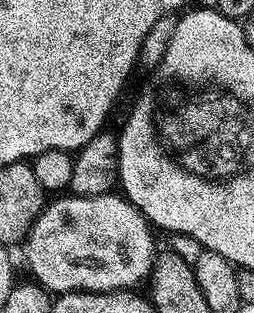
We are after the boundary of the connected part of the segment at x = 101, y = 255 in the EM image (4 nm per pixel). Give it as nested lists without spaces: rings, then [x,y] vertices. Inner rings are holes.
[[[118,193],[64,196],[55,198],[54,203],[49,202],[45,206],[26,238],[24,248],[26,247],[28,265],[36,275],[35,282],[58,295],[88,292],[88,285],[96,285],[96,281],[104,281],[104,293],[120,289],[129,290],[135,288],[139,282],[141,284],[151,274],[156,254],[153,230],[148,219],[132,205],[131,201]],[[88,229],[96,233],[96,245],[92,245],[92,261],[80,261],[80,253],[88,257],[88,249],[80,249],[80,233],[84,233],[84,241],[88,241]],[[124,249],[128,249],[128,265],[124,265]]]

